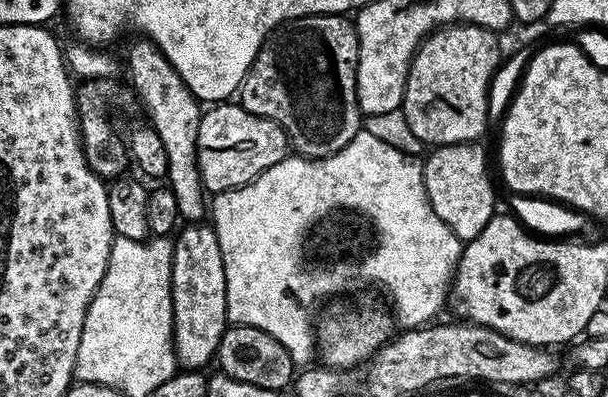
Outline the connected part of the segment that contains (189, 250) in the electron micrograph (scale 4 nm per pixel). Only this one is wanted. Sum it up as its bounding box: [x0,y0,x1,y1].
[172,223,228,371]

